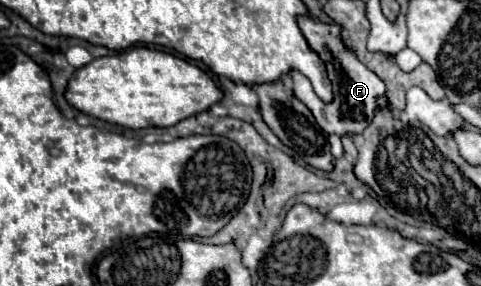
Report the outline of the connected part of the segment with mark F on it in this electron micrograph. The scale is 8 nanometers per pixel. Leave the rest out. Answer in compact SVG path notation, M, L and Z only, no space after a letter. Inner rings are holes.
M299 17L299 27L301 27L303 35L305 35L309 47L313 51L317 51L321 55L321 59L325 61L329 79L333 81L335 99L333 99L333 103L323 103L315 95L309 79L303 77L301 73L293 73L291 71L295 97L311 109L311 113L315 115L315 119L317 119L317 123L319 123L319 127L323 131L335 133L335 135L357 135L357 133L363 133L363 129L373 121L377 107L387 107L387 109L391 107L389 99L387 99L387 93L385 93L383 81L373 71L369 71L351 51L347 51L347 47L339 39L341 25L337 25L337 23L327 25L327 23L321 23L319 19L315 19L315 17Z

